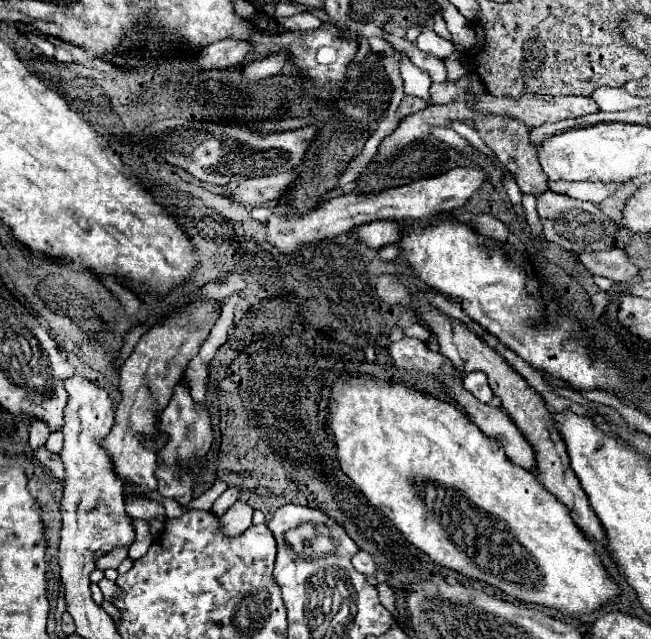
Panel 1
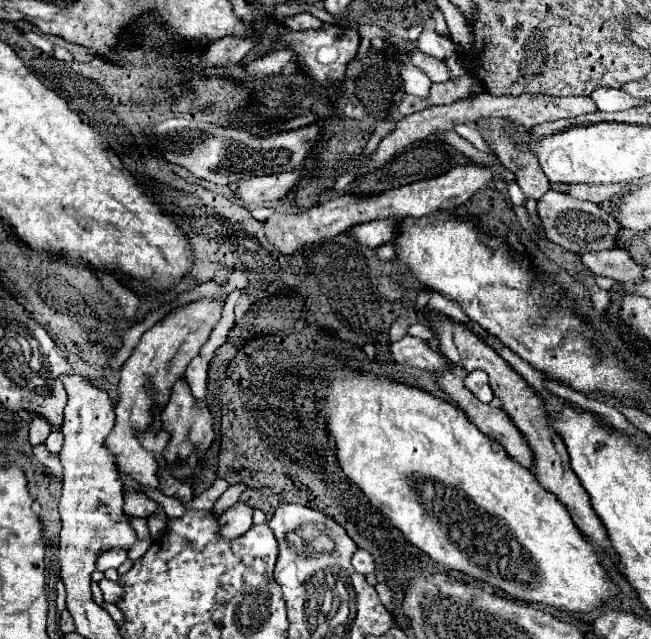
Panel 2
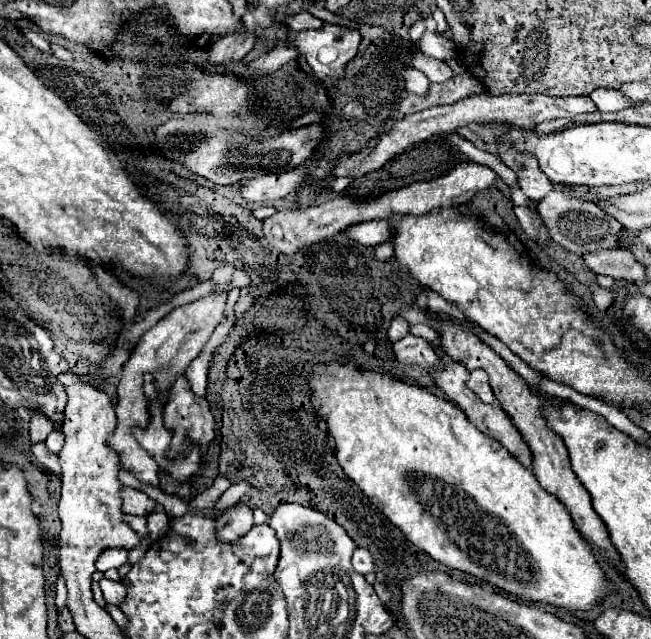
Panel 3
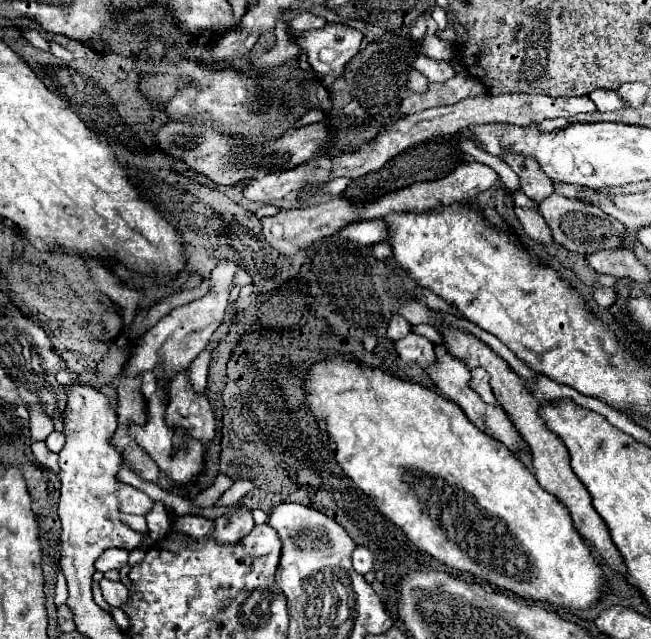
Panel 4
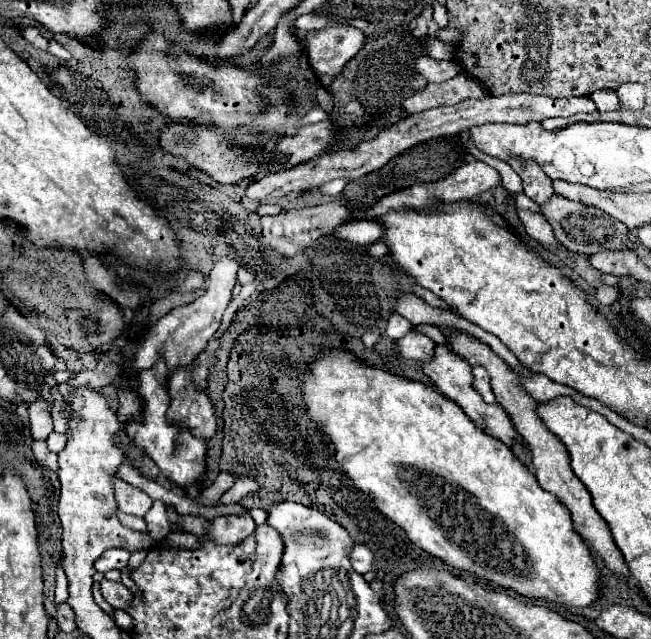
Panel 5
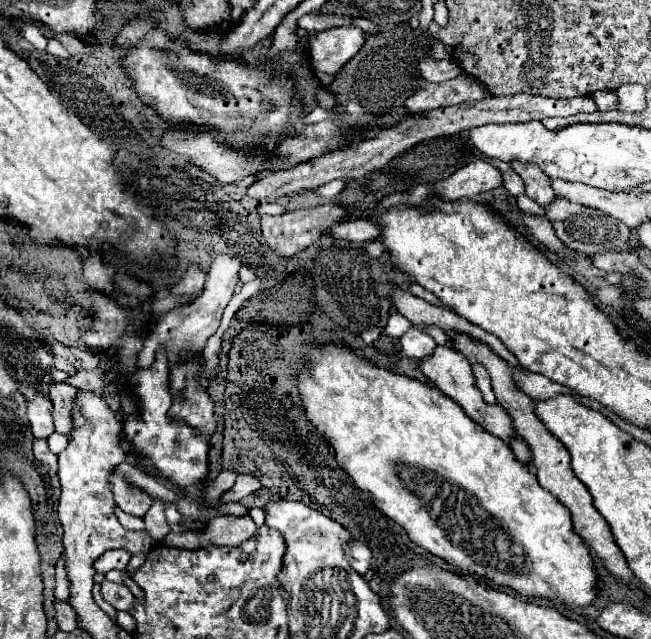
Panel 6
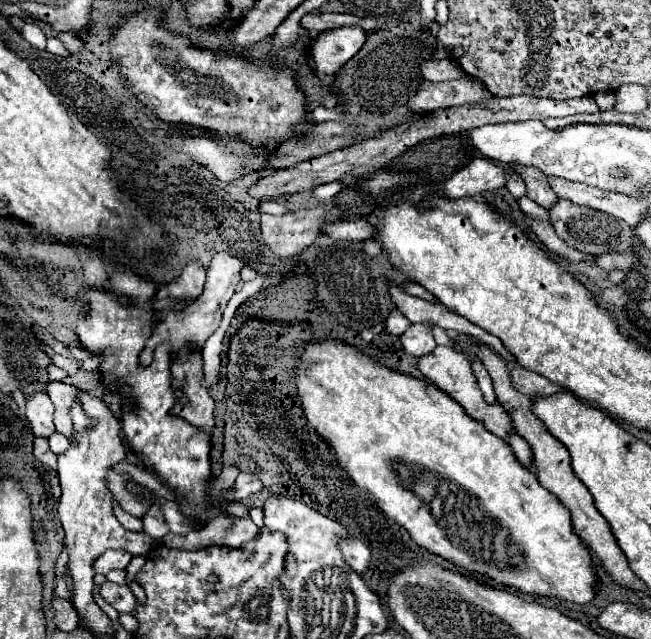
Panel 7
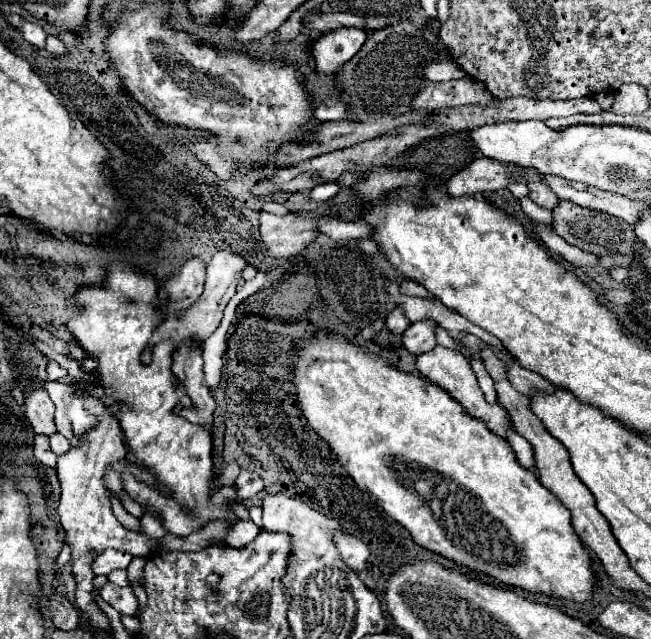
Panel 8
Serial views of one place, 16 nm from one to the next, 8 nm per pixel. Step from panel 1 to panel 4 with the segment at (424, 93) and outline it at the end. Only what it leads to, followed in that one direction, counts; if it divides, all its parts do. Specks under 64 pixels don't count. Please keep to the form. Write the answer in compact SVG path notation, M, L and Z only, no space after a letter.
M410 68L408 70L408 90L410 92L414 92L414 94L420 94L420 92L424 92L426 88L428 88L428 78L422 74L422 72L418 72L418 70L414 70L414 68Z

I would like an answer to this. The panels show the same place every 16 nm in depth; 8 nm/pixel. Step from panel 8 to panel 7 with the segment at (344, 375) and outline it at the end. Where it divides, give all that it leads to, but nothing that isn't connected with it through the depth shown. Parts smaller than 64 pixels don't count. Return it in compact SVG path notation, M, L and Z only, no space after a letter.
M324 340L324 342L312 342L308 344L308 350L302 356L300 362L300 370L296 376L298 382L298 392L300 392L300 400L302 400L302 408L306 412L308 422L316 428L316 432L320 436L324 436L324 440L330 442L330 446L336 452L336 460L338 464L348 472L348 476L354 480L354 484L366 492L370 492L374 496L376 506L390 516L394 522L398 522L402 528L408 530L410 538L424 550L442 556L444 560L452 562L458 568L464 568L468 572L476 572L482 574L486 578L492 578L498 584L510 586L514 590L520 590L522 594L530 594L530 596L546 596L546 598L554 598L554 600L564 600L564 602L572 602L572 604L588 604L594 598L594 586L596 586L596 572L592 566L592 558L588 548L584 546L584 542L580 540L578 534L574 534L572 522L570 522L570 512L568 508L556 498L552 496L546 488L542 488L536 480L536 476L522 466L512 448L502 442L498 436L488 434L488 430L484 426L480 426L480 422L472 420L464 408L460 408L458 402L452 402L446 394L440 392L440 388L436 388L430 382L406 376L406 374L398 374L392 372L390 368L382 366L380 362L372 360L370 356L364 356L360 350L356 350L354 346L348 346L340 340Z

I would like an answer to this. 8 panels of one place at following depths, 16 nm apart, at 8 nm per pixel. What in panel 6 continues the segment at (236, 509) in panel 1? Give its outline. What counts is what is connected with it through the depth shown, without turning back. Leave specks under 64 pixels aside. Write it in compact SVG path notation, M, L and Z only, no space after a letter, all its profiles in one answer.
M216 516L208 522L208 532L200 534L200 544L228 544L228 546L240 546L240 542L248 540L256 532L256 524L246 516Z

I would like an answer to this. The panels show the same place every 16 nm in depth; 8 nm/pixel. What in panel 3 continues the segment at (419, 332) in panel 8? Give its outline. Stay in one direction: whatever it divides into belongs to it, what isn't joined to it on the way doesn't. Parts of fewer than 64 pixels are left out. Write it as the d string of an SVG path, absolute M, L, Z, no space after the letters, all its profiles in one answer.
M412 334L394 342L392 352L398 362L408 366L420 366L422 370L432 370L442 364L442 360L436 356L432 346L424 338L418 338Z

